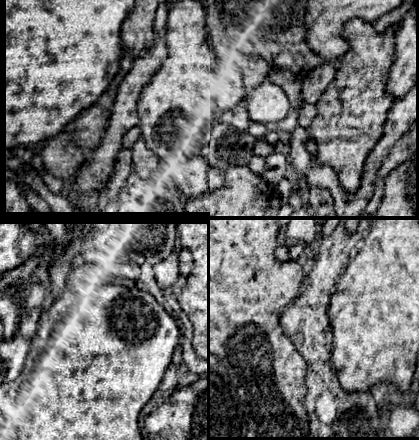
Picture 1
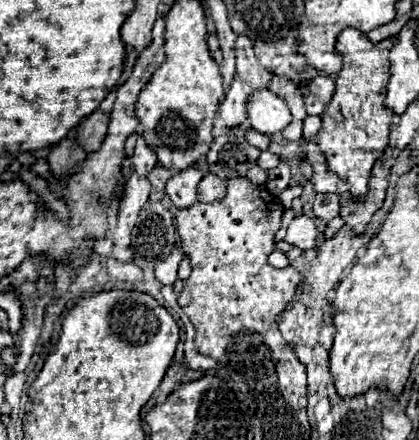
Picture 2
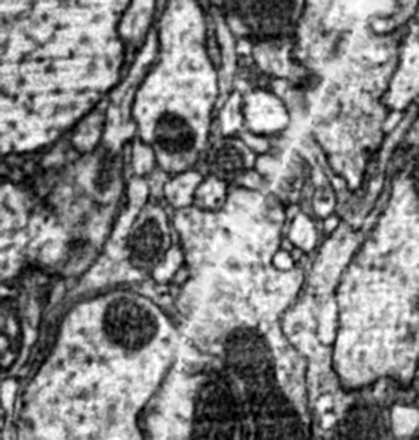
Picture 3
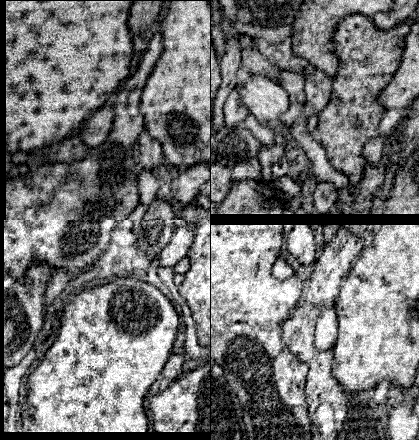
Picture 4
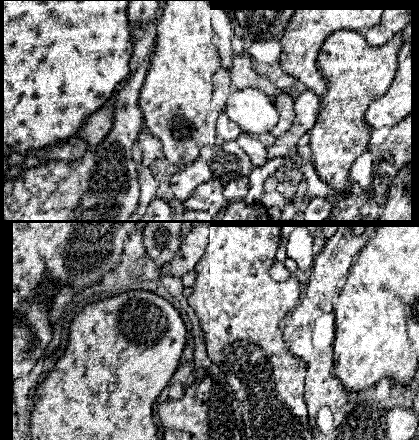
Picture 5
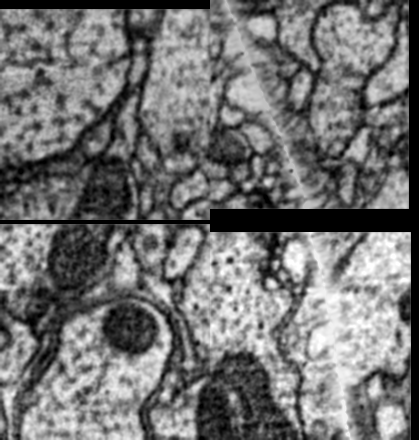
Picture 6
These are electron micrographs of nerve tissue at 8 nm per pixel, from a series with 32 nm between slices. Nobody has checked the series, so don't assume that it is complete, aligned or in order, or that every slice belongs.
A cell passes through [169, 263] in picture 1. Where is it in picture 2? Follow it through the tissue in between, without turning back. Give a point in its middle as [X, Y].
[167, 273]

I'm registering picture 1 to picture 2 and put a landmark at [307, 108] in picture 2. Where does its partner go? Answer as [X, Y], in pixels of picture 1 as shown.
[305, 97]

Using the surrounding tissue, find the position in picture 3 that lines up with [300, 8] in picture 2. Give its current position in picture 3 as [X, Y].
[301, 11]

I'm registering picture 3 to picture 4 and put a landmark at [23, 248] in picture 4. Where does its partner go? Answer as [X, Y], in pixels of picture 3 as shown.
[18, 261]

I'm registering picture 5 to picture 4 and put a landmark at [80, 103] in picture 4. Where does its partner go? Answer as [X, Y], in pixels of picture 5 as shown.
[79, 103]

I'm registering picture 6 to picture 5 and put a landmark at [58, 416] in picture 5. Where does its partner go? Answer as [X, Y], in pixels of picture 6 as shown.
[47, 422]

